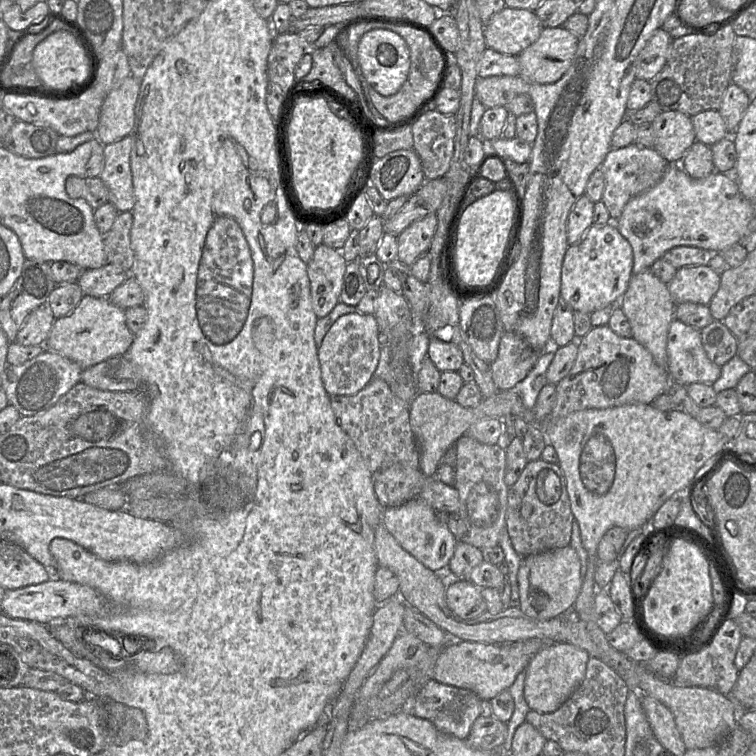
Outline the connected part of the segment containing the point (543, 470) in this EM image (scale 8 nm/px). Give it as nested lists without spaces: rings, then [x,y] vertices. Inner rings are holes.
[[[541,458],[529,461],[518,480],[509,487],[507,500],[506,527],[514,549],[522,558],[570,545],[574,515],[566,478],[559,464],[545,462]]]

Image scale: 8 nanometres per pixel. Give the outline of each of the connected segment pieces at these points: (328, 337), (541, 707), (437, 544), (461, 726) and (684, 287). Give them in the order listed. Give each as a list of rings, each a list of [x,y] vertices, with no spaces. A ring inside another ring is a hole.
[[[351,312],[340,316],[324,336],[318,359],[321,378],[329,395],[353,395],[373,378],[380,359],[379,327],[375,315]]]
[[[567,642],[553,643],[533,655],[526,668],[524,686],[530,710],[552,713],[559,709],[584,680],[589,658],[587,651]]]
[[[416,497],[399,506],[386,507],[383,511],[383,524],[396,541],[427,568],[443,573],[455,552],[458,539],[446,524],[441,523],[435,510],[425,501]]]
[[[430,680],[411,700],[408,711],[430,721],[439,731],[465,740],[481,714],[481,699],[472,691]]]
[[[709,265],[679,268],[668,289],[675,305],[693,302],[708,305],[721,284],[721,276]]]

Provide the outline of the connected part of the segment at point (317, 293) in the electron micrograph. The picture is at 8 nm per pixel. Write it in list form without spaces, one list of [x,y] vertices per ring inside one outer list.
[[[324,244],[315,246],[314,254],[307,264],[307,274],[310,282],[311,305],[318,318],[328,315],[340,301],[347,262],[341,250],[335,250]]]

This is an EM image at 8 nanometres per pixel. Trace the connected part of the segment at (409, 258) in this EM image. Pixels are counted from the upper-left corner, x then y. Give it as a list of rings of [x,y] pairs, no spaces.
[[[429,213],[405,228],[397,236],[397,260],[411,266],[423,252],[428,252],[436,225],[436,213]]]

